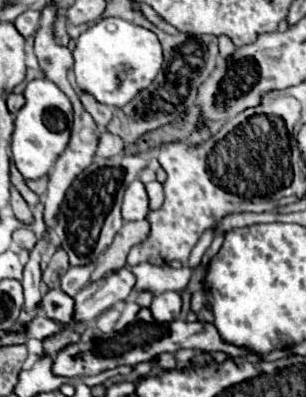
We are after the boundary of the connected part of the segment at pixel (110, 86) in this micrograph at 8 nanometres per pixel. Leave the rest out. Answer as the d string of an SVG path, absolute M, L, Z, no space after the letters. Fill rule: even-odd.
M103 18L89 26L77 40L73 50L73 72L77 88L93 94L107 106L125 106L139 90L145 90L163 64L161 44L151 30L131 24L123 18Z

